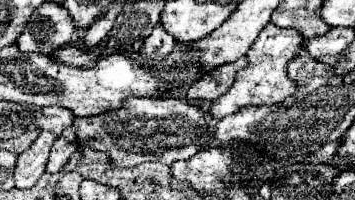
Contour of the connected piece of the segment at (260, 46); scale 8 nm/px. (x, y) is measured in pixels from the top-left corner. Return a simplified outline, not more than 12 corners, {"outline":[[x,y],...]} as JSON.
{"outline":[[269,23],[247,51],[249,65],[213,101],[223,119],[247,105],[277,105],[297,91],[287,63],[299,31]]}

